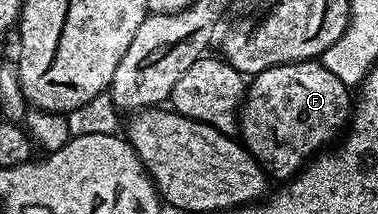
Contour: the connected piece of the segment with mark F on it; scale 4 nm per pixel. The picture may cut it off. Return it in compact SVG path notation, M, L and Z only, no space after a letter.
M318 59L289 62L266 68L250 81L239 114L237 132L247 153L263 167L268 177L272 181L279 180L275 182L287 182L298 176L316 153L330 145L327 143L334 138L335 132L342 133L348 127L352 111L352 89L341 82L337 74L329 74L329 70Z

